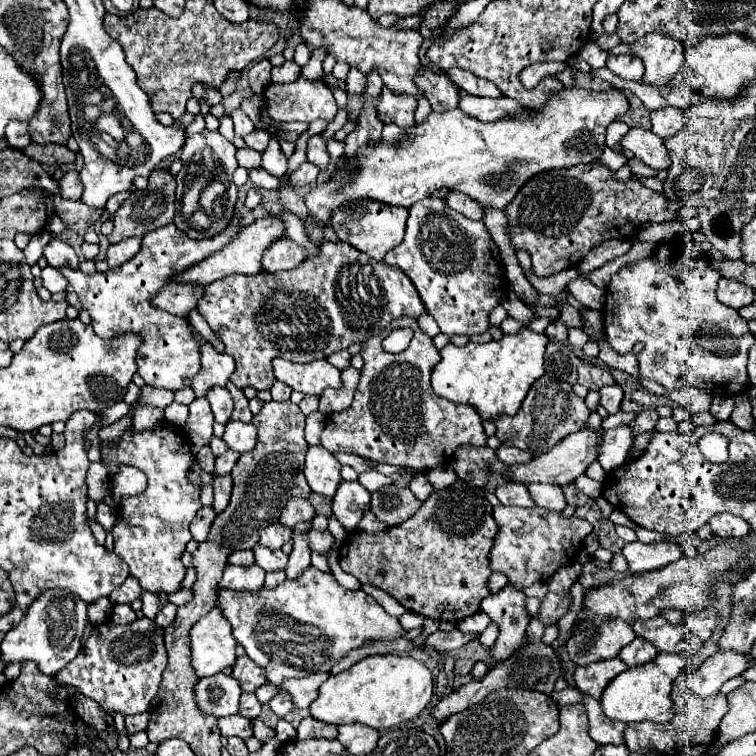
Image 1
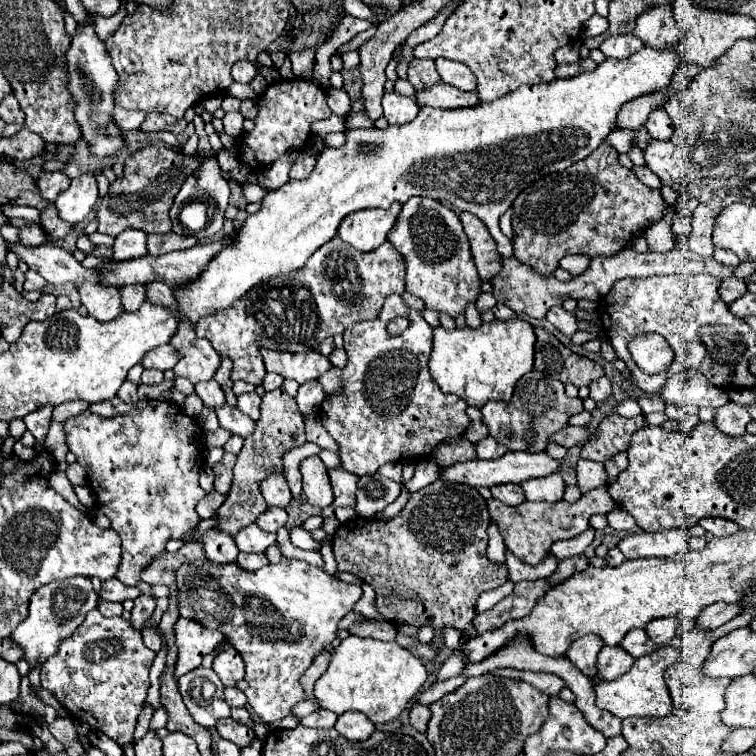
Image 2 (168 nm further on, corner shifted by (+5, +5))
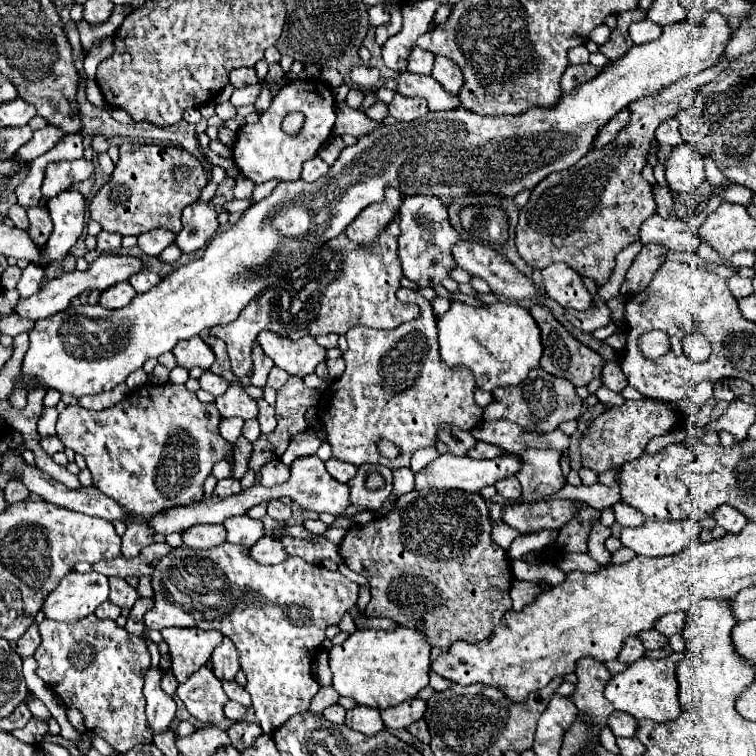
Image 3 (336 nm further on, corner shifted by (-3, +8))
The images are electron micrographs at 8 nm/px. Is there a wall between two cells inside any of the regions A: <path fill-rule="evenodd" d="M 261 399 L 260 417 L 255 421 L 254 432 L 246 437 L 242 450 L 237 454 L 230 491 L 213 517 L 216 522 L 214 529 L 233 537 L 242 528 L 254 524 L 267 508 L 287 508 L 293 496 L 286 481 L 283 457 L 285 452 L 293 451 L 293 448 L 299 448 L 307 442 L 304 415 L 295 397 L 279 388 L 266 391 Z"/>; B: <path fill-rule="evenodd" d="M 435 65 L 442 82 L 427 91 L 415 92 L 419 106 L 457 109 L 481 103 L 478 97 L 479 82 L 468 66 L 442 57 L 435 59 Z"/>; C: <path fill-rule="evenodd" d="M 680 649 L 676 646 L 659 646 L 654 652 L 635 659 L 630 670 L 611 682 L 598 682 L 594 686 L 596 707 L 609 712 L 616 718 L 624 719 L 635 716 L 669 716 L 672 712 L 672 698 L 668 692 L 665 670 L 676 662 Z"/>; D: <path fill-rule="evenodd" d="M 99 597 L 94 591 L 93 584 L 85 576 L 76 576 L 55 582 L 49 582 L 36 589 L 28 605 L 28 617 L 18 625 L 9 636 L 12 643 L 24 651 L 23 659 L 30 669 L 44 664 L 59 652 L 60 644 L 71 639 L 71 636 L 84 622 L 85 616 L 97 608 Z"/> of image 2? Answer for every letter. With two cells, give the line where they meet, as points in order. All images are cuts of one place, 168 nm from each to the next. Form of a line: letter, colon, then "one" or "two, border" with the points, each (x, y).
A: two, border (284, 475), (268, 475), (259, 486), (268, 507)
B: two, border (442, 82), (450, 83), (464, 90), (477, 90)
C: one
D: one

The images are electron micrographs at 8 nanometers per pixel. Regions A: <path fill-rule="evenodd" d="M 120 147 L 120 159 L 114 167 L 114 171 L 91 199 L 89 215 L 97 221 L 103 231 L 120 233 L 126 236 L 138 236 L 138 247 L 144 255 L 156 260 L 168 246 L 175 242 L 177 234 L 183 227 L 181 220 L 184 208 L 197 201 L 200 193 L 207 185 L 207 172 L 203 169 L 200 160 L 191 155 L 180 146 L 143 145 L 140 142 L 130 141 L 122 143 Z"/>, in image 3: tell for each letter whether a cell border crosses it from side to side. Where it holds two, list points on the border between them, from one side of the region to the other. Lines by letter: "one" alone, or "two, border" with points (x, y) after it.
A: two, border (176, 234), (164, 228), (153, 228), (142, 232), (138, 236)

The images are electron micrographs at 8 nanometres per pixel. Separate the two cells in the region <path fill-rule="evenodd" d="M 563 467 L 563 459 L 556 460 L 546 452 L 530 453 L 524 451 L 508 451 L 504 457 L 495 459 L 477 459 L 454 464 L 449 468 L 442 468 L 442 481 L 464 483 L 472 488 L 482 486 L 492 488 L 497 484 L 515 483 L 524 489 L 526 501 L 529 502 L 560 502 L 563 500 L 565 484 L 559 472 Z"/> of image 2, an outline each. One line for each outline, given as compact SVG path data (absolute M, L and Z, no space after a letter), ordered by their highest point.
M508 451L504 457L489 460L469 460L468 462L454 464L454 466L449 468L442 468L441 479L447 482L468 484L468 486L476 489L482 486L492 488L492 486L497 484L515 483L519 485L528 479L550 476L555 472L559 473L561 467L563 467L563 459L556 460L556 458L546 454L546 452Z
M558 472L543 478L525 480L519 486L524 489L526 501L529 502L560 502L565 491L563 478Z

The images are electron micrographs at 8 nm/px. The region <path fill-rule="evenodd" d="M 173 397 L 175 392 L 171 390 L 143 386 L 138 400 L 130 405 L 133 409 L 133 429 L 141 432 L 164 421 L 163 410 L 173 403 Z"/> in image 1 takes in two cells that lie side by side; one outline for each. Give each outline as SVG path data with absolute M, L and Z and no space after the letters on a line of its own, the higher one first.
M146 385L142 387L138 401L164 410L165 407L168 407L168 405L173 403L173 397L175 397L175 392L171 390L165 390Z
M136 400L130 408L133 409L132 426L136 432L141 432L164 421L164 412L158 407L152 407Z

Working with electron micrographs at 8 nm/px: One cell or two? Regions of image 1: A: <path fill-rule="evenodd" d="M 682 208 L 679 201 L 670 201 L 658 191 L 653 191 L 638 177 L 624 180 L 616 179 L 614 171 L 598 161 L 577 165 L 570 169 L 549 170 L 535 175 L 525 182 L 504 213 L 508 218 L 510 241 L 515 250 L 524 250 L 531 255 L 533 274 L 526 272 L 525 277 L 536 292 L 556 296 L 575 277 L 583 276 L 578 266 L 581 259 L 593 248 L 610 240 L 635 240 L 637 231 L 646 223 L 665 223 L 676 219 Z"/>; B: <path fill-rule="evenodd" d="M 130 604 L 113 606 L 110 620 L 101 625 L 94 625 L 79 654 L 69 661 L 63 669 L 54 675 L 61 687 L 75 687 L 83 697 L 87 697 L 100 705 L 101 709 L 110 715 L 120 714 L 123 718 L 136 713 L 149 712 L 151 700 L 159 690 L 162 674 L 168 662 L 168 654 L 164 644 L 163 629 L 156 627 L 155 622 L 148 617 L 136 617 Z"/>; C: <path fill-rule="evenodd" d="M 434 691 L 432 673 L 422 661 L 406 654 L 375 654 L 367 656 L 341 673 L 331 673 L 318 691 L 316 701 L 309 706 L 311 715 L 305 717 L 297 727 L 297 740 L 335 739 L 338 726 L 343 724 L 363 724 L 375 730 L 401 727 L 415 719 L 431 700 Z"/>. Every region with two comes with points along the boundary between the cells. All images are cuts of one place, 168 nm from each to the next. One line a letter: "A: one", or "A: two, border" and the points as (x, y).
A: two, border (577, 268), (571, 266), (549, 276), (533, 274)
B: two, border (137, 619), (128, 624), (115, 624), (109, 621)
C: two, border (310, 716), (324, 721), (337, 726)

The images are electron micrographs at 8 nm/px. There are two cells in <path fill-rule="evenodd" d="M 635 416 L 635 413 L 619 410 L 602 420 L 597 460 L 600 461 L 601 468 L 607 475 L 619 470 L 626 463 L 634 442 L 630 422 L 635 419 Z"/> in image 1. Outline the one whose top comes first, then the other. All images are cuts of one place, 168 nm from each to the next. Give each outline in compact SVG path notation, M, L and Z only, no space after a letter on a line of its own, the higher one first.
M619 410L617 413L610 414L602 420L602 430L618 427L619 425L630 424L630 422L635 419L635 416L635 413L627 413Z
M630 424L601 429L600 433L597 460L600 461L601 468L608 475L619 470L626 463L629 450L634 442L634 434Z

